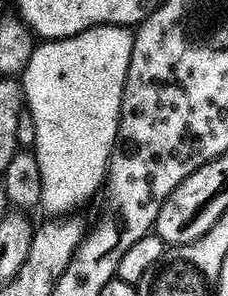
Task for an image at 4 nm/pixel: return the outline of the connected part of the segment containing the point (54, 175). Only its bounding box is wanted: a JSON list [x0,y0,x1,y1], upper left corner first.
[24,26,134,216]

